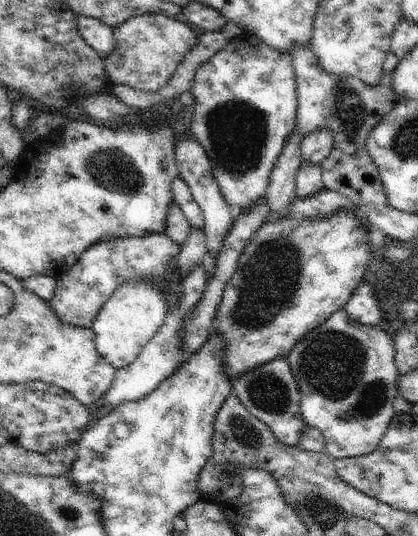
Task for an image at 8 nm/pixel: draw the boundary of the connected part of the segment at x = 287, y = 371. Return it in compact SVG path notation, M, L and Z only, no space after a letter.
M287 356L258 365L242 373L237 380L232 380L232 383L232 394L237 395L239 401L252 416L260 419L270 428L276 439L289 447L299 446L308 424L303 419L300 410L301 392Z

